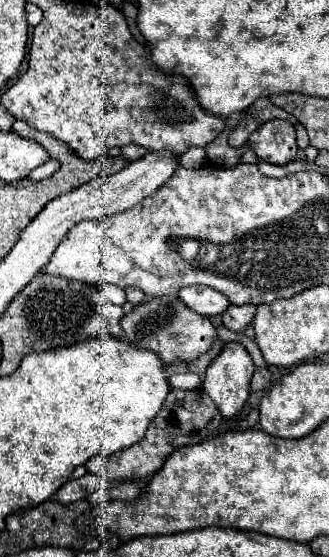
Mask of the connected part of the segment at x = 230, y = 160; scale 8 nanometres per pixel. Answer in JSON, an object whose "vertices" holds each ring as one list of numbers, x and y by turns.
{"vertices":[[226,125,224,131,206,147,206,155,208,155,208,161,210,163,216,163,220,167,232,167,240,161,240,155,242,151,240,149,232,149,228,145,228,135,230,129]]}

